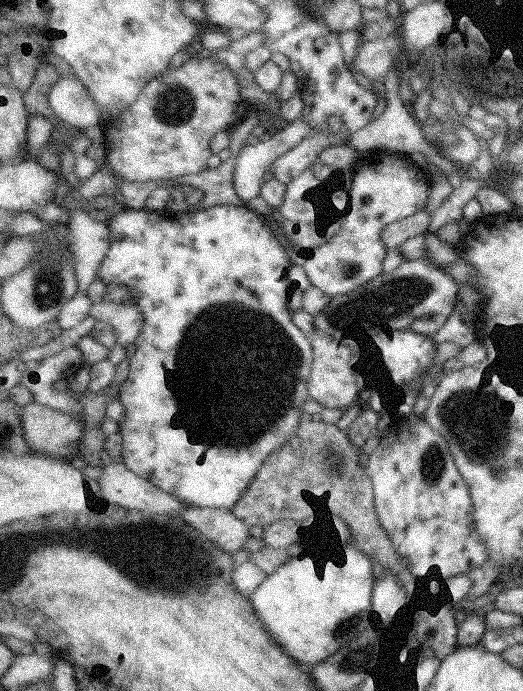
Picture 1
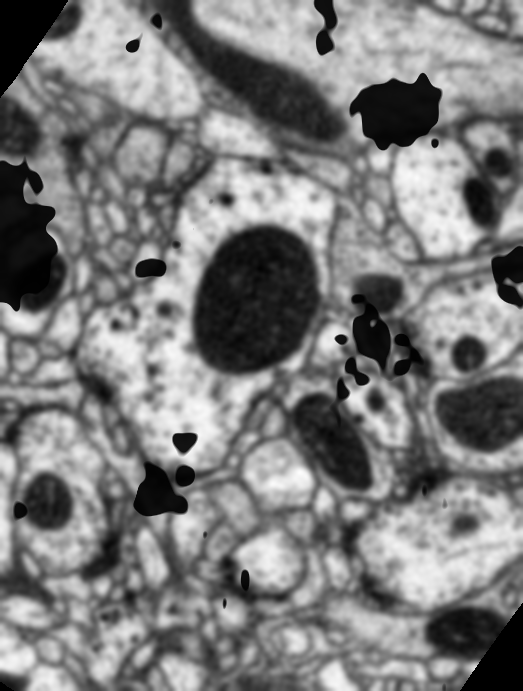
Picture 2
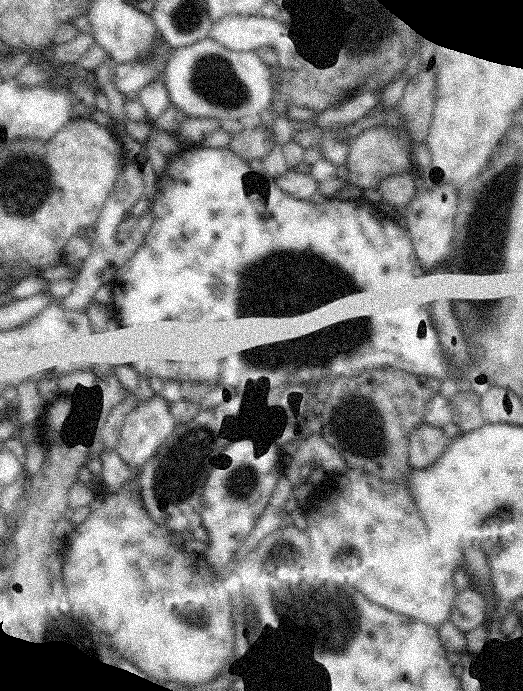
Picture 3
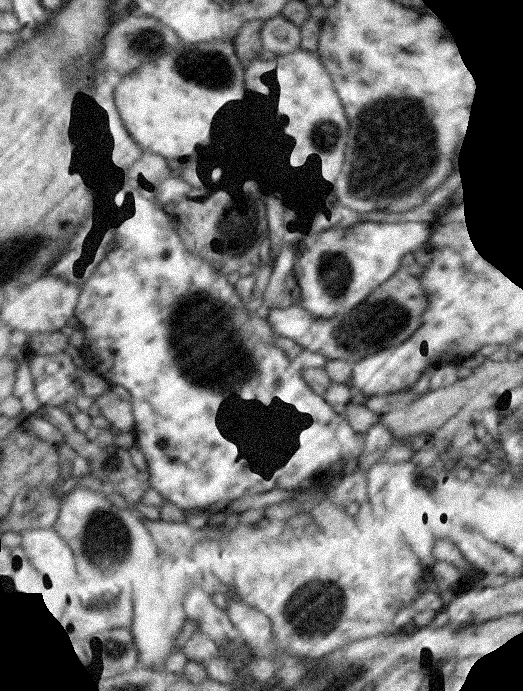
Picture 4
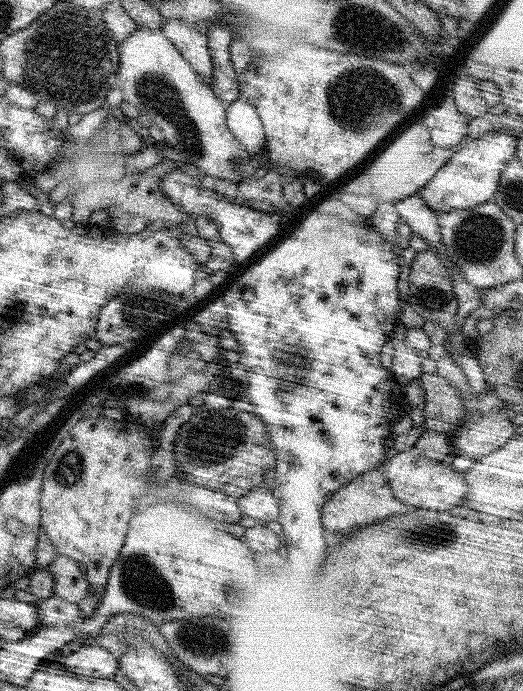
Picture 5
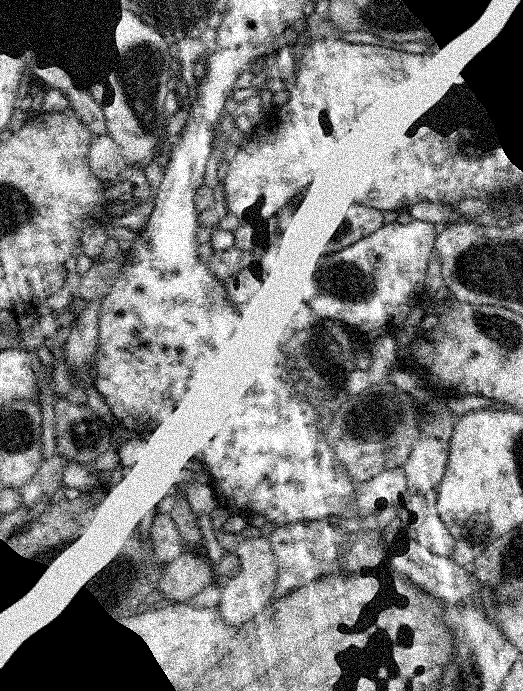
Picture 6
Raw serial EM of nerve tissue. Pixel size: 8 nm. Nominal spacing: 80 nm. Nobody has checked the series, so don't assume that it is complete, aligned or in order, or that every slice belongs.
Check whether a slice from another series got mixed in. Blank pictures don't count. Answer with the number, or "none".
none

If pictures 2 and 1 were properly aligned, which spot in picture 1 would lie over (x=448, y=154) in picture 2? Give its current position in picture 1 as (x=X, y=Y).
(x=301, y=644)

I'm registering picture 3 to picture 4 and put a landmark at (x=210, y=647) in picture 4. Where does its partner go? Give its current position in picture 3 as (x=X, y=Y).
(x=78, y=60)

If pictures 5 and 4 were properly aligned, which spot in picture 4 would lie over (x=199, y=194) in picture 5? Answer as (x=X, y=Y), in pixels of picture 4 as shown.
(x=399, y=447)

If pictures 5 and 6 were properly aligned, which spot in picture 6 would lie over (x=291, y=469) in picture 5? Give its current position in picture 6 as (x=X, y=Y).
(x=346, y=481)

